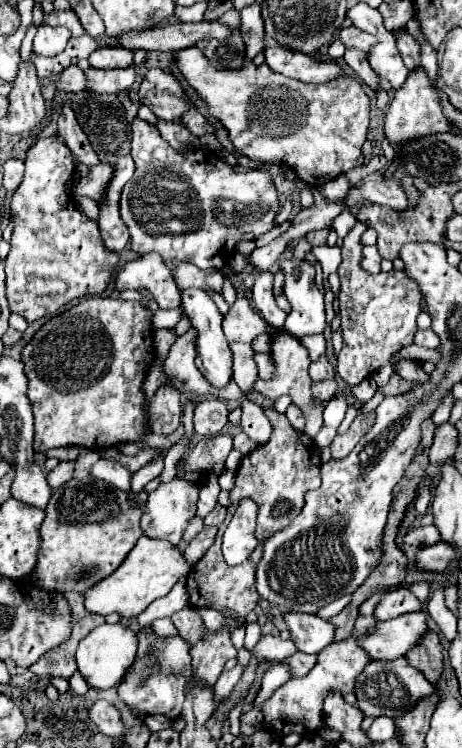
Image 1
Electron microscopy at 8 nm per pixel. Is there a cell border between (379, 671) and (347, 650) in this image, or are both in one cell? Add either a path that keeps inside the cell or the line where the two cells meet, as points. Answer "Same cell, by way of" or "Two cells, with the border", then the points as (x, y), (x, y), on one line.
Two cells, with the border (354, 691), (357, 676), (372, 661)

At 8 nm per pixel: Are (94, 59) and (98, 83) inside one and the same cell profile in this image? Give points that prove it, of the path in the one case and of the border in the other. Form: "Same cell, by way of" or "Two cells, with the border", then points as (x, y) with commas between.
Two cells, with the border (90, 67), (98, 69), (115, 69), (134, 66)

